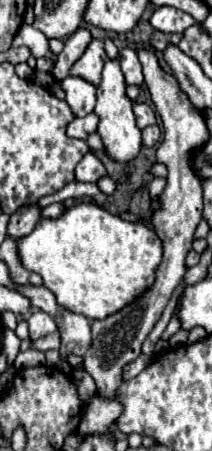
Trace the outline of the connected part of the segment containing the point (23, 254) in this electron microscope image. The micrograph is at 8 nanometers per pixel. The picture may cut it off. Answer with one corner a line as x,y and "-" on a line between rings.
80,202
58,220
42,220
32,234
20,238
18,252
24,268
40,274
62,306
94,322
120,312
152,286
162,240
144,224
126,222
92,202

